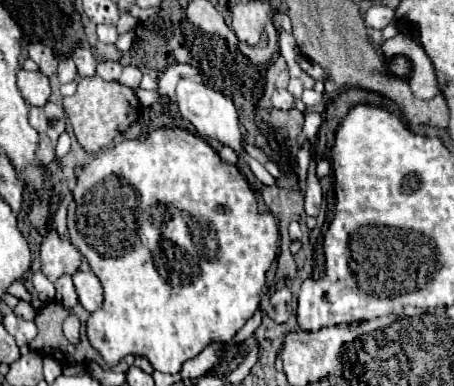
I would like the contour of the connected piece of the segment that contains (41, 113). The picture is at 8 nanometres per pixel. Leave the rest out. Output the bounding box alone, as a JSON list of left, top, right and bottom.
[30,103,64,165]

